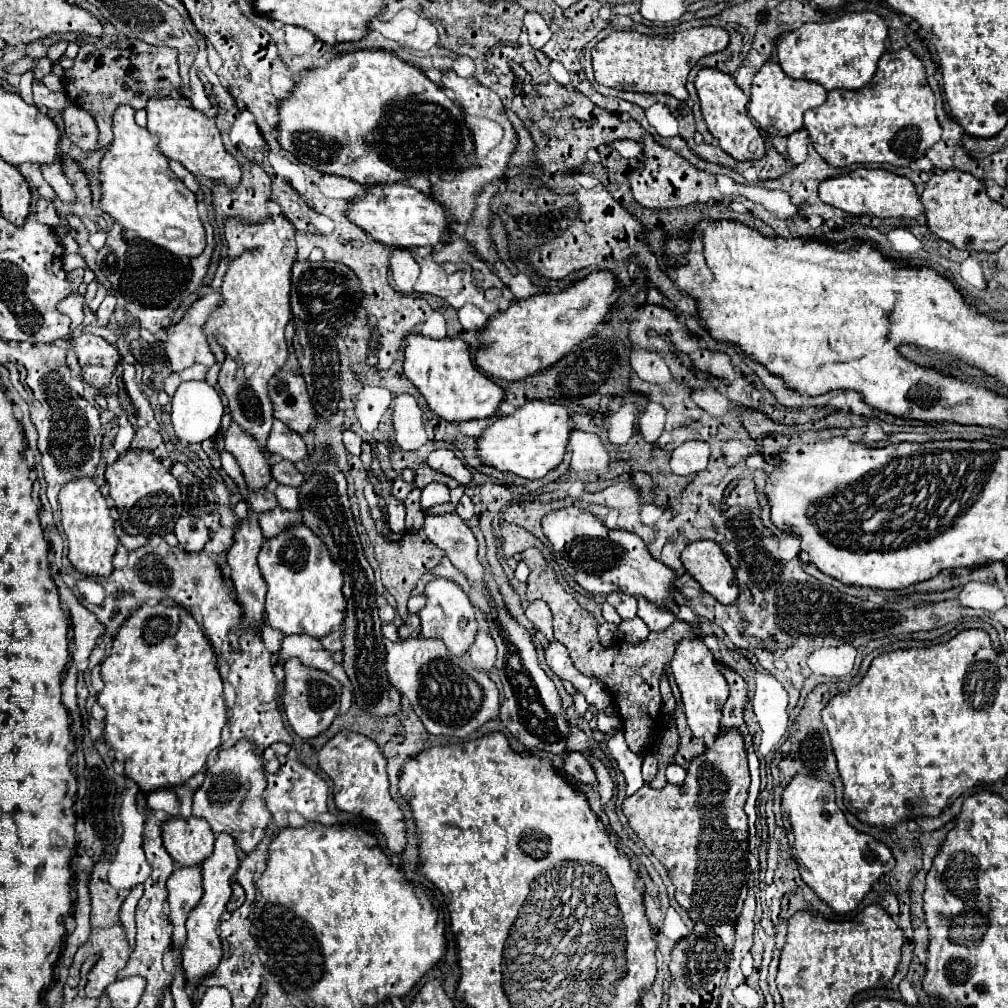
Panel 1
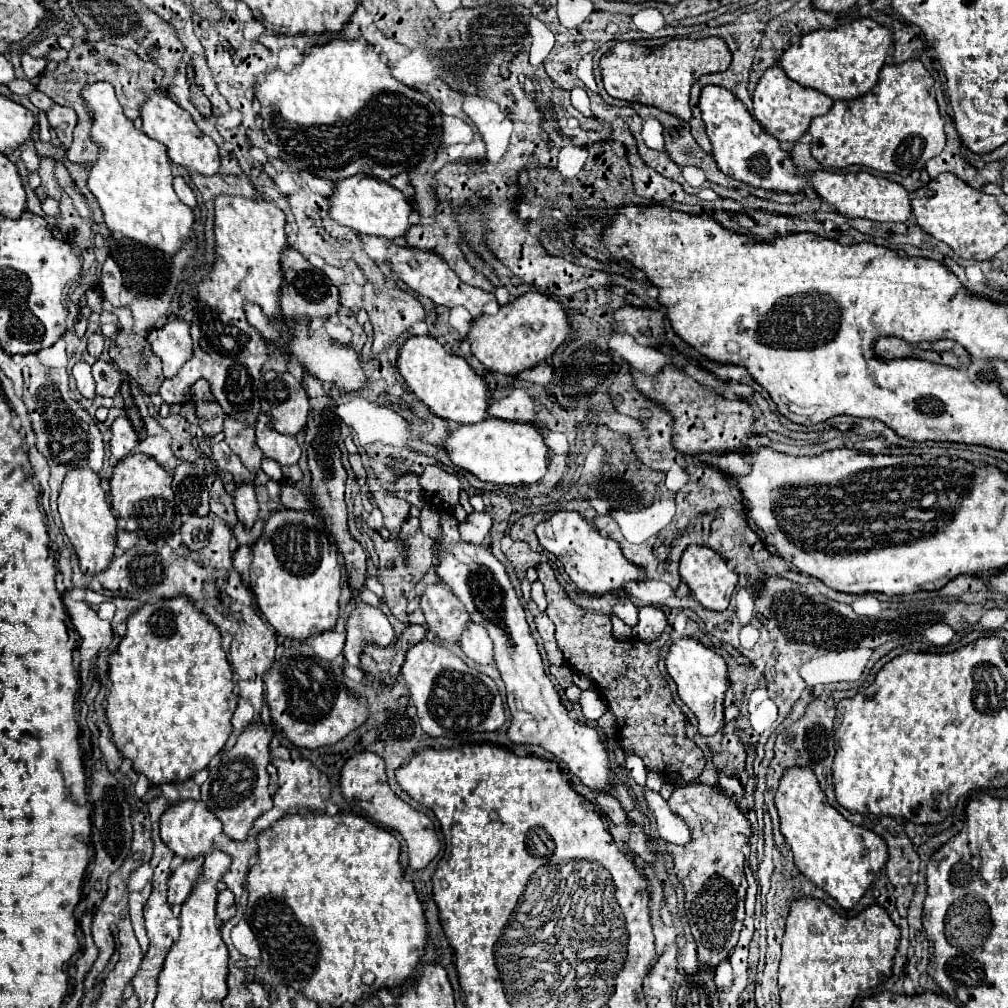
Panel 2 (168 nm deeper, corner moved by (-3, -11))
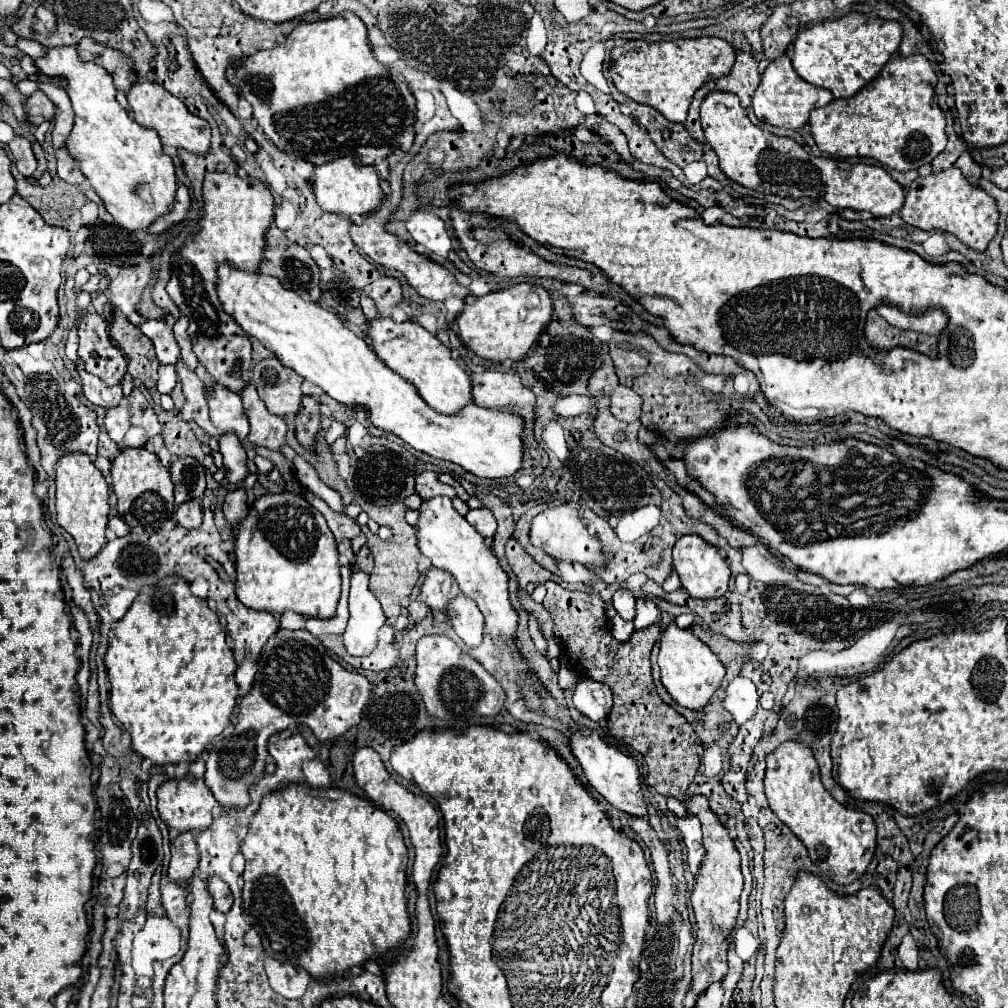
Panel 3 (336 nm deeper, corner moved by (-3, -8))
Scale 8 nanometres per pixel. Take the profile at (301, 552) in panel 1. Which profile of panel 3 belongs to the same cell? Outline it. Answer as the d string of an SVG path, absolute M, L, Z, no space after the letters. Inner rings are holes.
M291 492L265 494L255 500L249 516L237 528L235 540L237 556L237 596L239 600L255 610L283 616L287 610L309 616L309 618L333 618L341 594L341 576L337 560L337 544L329 530L325 516L315 510L303 496Z

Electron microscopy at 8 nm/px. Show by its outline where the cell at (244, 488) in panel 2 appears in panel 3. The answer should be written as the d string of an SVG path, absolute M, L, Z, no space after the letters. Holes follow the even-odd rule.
M227 434L219 438L219 452L223 454L223 468L227 470L227 480L233 486L241 486L249 476L245 448L235 436Z

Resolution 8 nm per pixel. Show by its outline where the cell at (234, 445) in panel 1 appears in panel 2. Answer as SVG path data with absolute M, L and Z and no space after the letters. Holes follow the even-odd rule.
M225 417L223 435L225 435L227 445L233 449L233 453L239 455L241 463L247 469L253 469L253 471L261 469L263 453L259 451L257 443L255 443L255 429L253 427L247 427L245 423L239 423L233 417Z

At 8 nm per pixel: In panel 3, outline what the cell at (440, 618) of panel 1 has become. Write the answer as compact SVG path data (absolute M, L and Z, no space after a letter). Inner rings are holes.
M431 566L425 574L419 600L427 604L431 610L447 614L449 602L457 596L459 596L459 586L455 584L455 578L449 572Z

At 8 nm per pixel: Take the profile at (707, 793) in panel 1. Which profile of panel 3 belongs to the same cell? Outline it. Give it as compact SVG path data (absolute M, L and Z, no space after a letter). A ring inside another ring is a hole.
M703 794L685 796L685 808L689 814L697 816L703 826L703 846L705 856L695 874L695 886L691 892L691 906L695 912L697 938L693 946L693 988L697 994L703 994L709 984L725 978L727 974L727 948L731 944L731 932L739 914L739 896L743 890L741 876L741 858L735 846L735 840L729 836L729 828L721 822L721 818L711 812L709 802Z

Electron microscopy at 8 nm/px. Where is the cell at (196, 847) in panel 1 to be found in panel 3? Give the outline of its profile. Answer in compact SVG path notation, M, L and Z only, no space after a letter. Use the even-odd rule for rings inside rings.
M185 776L181 780L167 780L165 784L161 784L161 788L157 790L157 800L161 820L177 834L207 830L213 822L213 808L217 806L217 800L211 796L211 790L203 784L203 778L195 780L191 776Z

